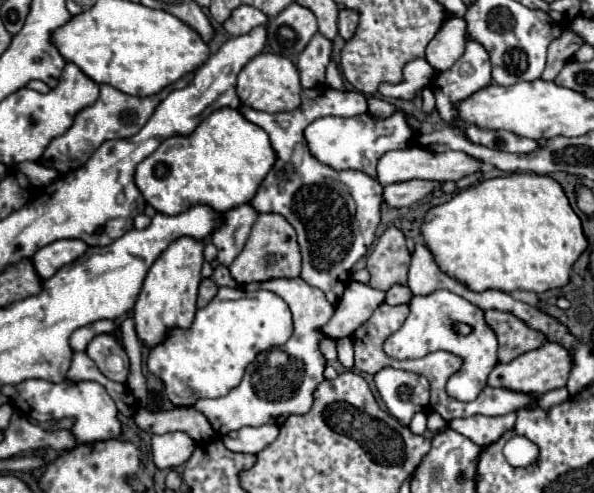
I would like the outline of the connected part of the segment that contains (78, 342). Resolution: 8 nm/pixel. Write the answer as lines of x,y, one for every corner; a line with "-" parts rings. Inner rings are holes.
95,321
95,323
89,323
85,327
79,327
73,335
71,335
71,349
73,351
85,351
87,343
95,337
95,335
101,335
101,333
109,333
109,335
117,335
117,325
115,321

